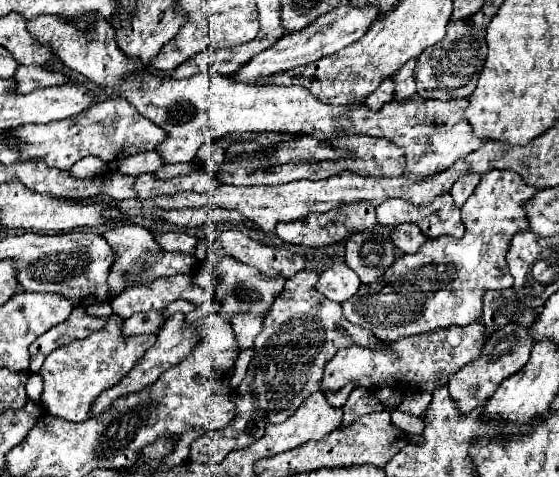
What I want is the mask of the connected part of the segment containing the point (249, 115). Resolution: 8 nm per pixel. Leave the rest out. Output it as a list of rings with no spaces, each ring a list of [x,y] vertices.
[[[39,16],[27,22],[27,30],[33,34],[35,42],[49,44],[53,48],[53,54],[71,70],[87,76],[91,82],[95,82],[99,88],[105,90],[111,98],[125,98],[131,102],[131,106],[137,108],[141,116],[147,116],[155,124],[163,126],[167,130],[167,140],[159,144],[157,152],[163,156],[167,164],[173,162],[191,162],[197,154],[197,148],[201,148],[205,142],[213,142],[217,138],[241,134],[241,132],[299,132],[309,134],[317,140],[325,140],[337,134],[367,134],[367,136],[383,136],[395,142],[405,150],[407,156],[407,176],[429,176],[445,170],[455,160],[467,156],[469,152],[475,152],[485,144],[483,138],[475,138],[475,132],[471,130],[471,124],[465,118],[465,108],[469,98],[451,98],[451,100],[433,100],[433,98],[419,98],[415,94],[407,102],[391,100],[383,110],[367,110],[367,106],[331,106],[325,102],[319,102],[307,88],[301,86],[249,86],[235,82],[227,76],[203,72],[189,78],[169,78],[169,76],[153,76],[149,70],[139,70],[131,58],[127,58],[119,46],[115,46],[115,30],[111,30],[111,22],[107,18],[87,20],[87,30],[79,30],[75,22],[63,22],[63,18],[55,16]]]

